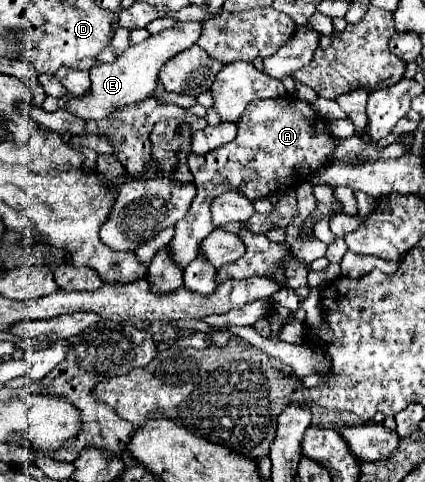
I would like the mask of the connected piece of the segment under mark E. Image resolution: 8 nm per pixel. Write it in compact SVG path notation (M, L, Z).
M203 20L179 22L169 30L163 30L155 36L149 36L141 44L129 46L123 54L119 54L115 58L115 62L93 66L91 68L91 90L89 90L89 94L85 94L81 98L71 98L69 104L67 104L69 112L73 112L75 116L85 118L85 120L89 120L89 118L99 120L99 118L107 118L113 110L117 110L121 106L129 106L129 104L145 100L157 88L157 74L159 74L161 66L169 58L179 54L181 50L187 50L189 46L193 46L199 40L201 30L203 30Z

